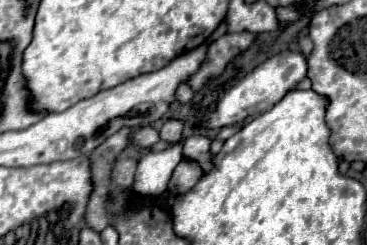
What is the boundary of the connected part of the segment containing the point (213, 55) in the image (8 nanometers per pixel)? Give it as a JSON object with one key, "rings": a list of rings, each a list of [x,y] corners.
{"rings":[[[239,32],[239,34],[225,34],[219,40],[209,44],[209,54],[207,54],[207,62],[201,66],[201,70],[189,80],[189,86],[195,92],[201,92],[203,86],[207,86],[211,80],[219,78],[225,70],[225,66],[241,52],[245,52],[249,48],[249,44],[253,44],[253,40],[257,38],[257,34],[253,32]]]}

